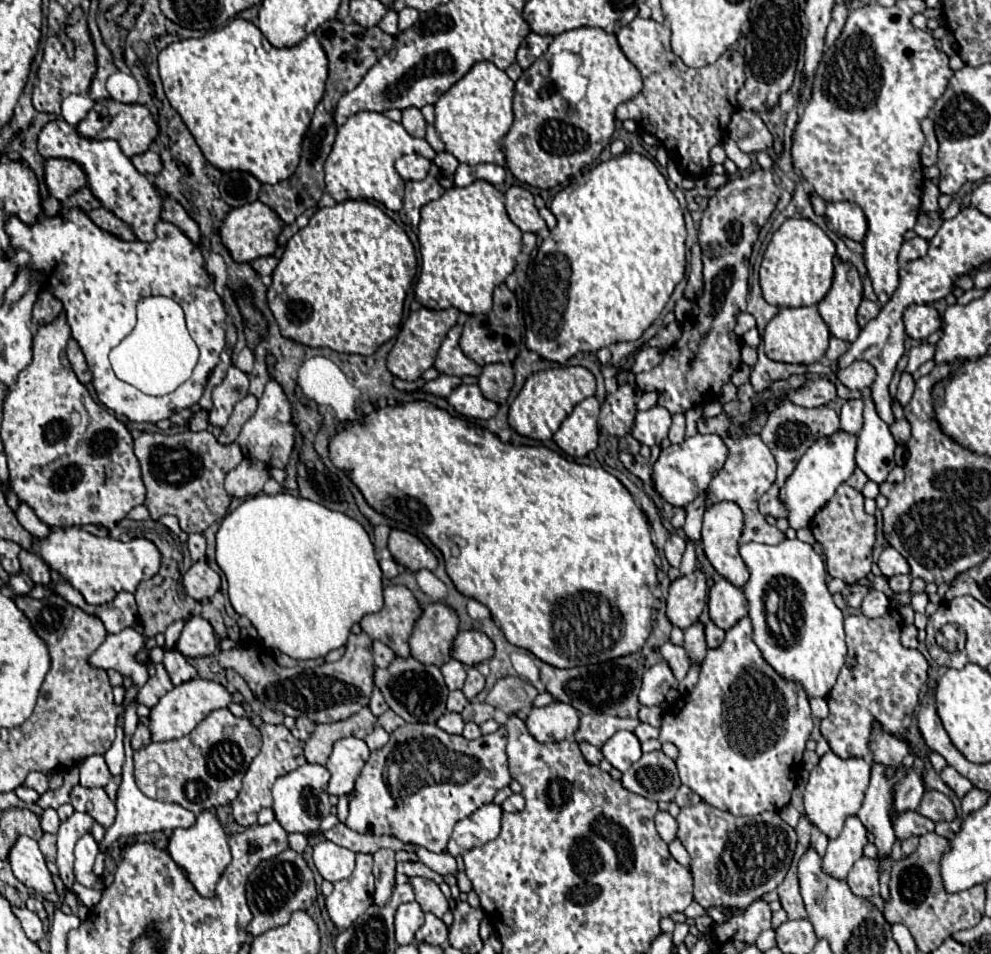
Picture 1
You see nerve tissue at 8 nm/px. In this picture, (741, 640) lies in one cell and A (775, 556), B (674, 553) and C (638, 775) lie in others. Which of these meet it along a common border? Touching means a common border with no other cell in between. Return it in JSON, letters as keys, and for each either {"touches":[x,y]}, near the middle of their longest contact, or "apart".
{"A":{"touches":[770,664]},"B":"apart","C":{"touches":[677,773]}}

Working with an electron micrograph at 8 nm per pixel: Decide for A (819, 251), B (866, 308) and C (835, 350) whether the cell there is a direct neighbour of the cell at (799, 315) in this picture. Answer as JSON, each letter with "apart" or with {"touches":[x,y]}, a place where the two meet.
{"A":{"touches":[798,307]},"B":"apart","C":{"touches":[827,349]}}

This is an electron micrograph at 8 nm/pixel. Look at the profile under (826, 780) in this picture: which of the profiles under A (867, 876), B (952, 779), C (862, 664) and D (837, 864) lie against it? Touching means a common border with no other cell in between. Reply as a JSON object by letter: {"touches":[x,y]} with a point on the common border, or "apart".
{"A":"apart","B":"apart","C":{"touches":[849,757]},"D":{"touches":[842,826]}}

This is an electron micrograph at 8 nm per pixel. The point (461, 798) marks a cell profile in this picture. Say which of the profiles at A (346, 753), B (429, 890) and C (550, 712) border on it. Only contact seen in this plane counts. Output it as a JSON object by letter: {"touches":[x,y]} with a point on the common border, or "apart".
{"A":{"touches":[360,772]},"B":"apart","C":"apart"}

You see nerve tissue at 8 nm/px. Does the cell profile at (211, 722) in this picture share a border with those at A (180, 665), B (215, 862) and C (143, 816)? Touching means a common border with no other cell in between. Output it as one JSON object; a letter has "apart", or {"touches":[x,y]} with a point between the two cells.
{"A":"apart","B":{"touches":[205,809]},"C":{"touches":[151,797]}}

